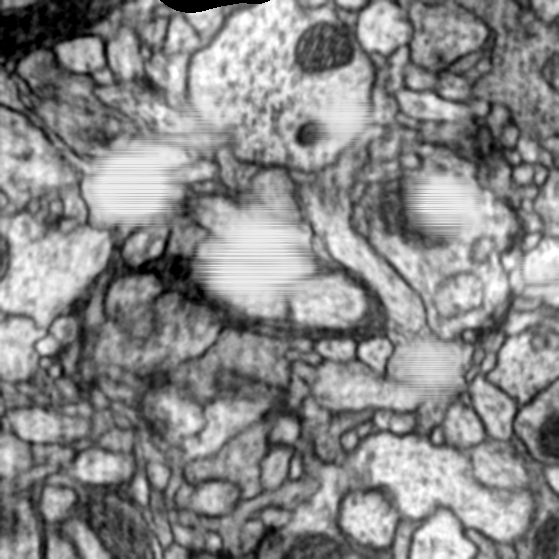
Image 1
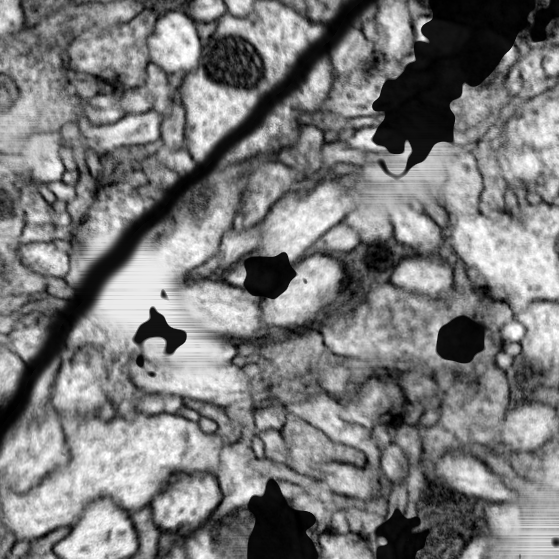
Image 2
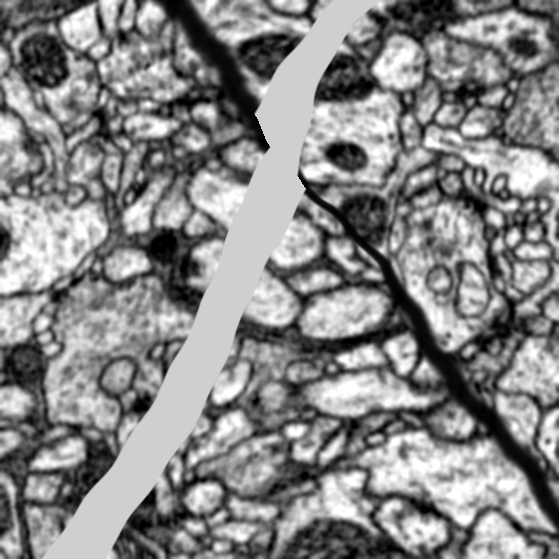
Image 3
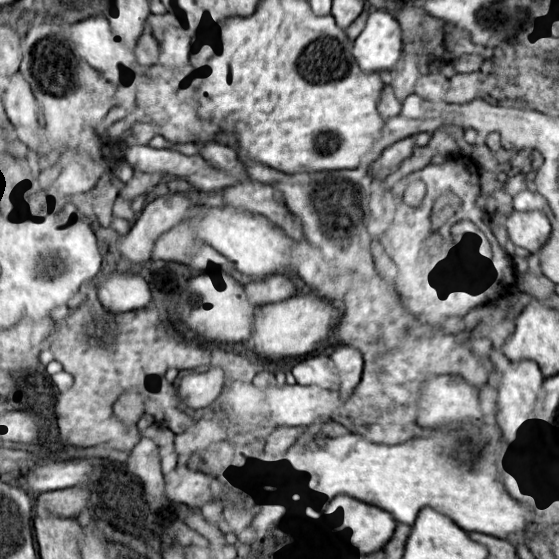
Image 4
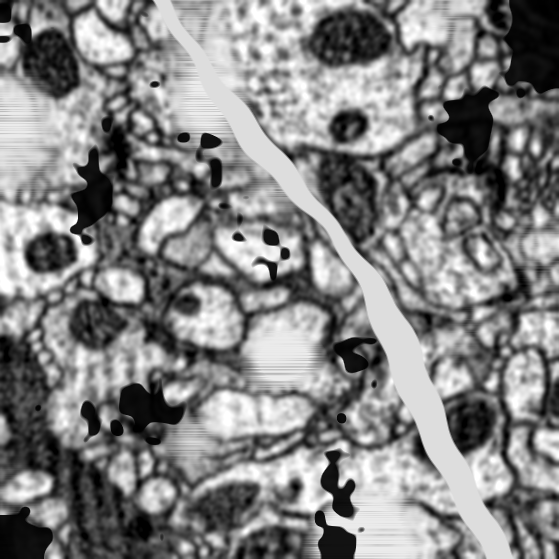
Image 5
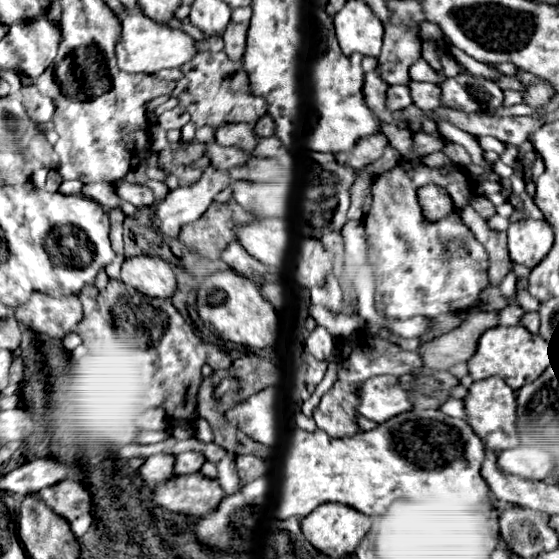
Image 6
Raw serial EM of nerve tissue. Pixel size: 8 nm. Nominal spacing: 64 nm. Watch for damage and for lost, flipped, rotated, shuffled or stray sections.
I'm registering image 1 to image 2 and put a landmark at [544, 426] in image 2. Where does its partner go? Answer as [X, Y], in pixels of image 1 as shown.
[17, 423]

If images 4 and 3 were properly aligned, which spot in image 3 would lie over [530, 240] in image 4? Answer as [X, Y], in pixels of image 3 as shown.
[528, 284]

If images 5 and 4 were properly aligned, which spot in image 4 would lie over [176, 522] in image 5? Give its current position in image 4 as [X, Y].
[203, 509]

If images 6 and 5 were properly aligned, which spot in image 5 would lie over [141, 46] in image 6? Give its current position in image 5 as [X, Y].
[98, 39]

